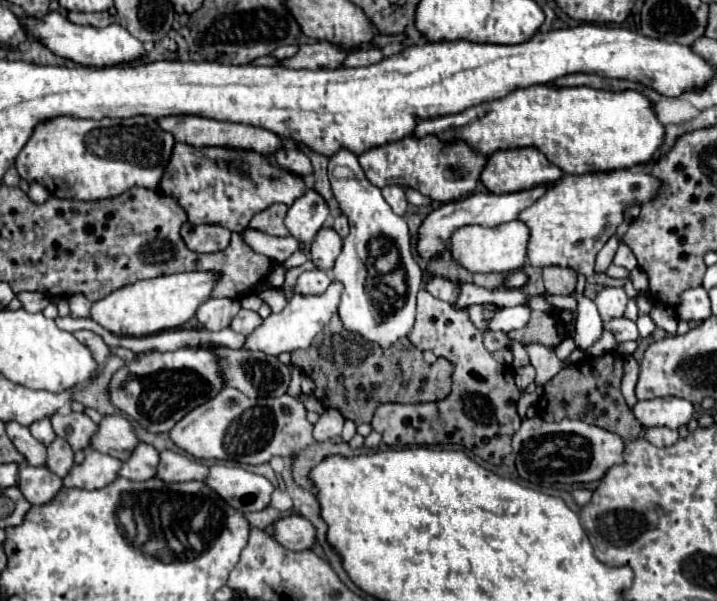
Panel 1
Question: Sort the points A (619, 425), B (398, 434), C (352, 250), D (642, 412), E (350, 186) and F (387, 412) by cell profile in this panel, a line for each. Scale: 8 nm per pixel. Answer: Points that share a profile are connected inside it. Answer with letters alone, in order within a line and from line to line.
A
B F
C E
D

